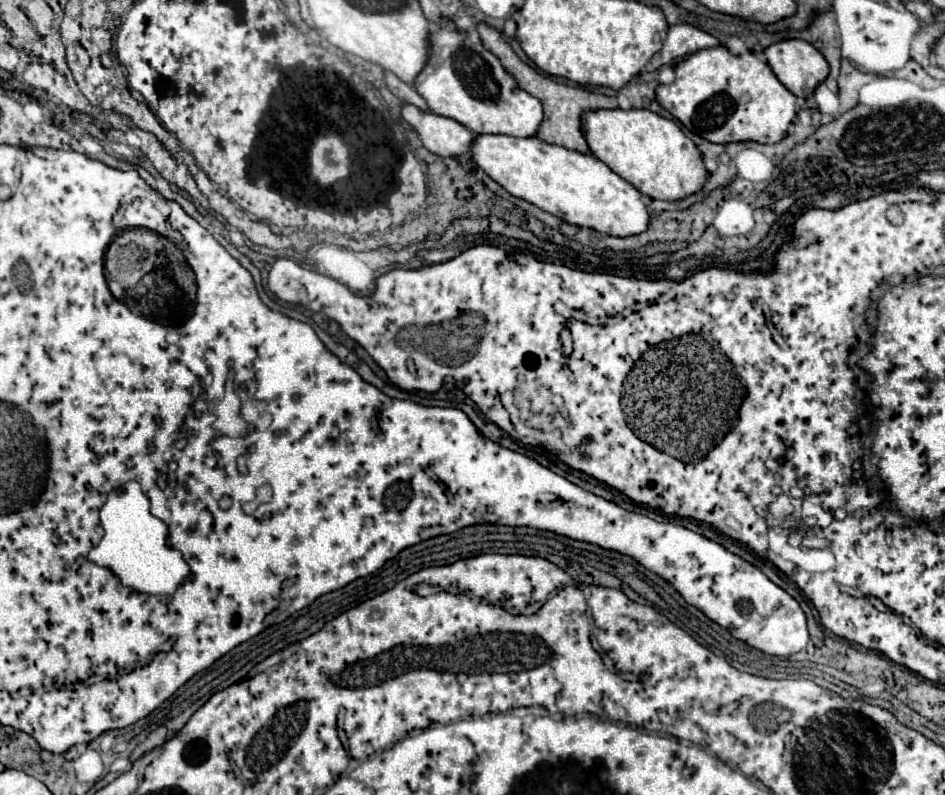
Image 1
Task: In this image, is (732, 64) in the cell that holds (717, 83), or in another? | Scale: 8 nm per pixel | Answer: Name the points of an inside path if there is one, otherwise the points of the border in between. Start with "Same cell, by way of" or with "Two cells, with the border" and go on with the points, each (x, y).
Same cell, by way of (722, 70)

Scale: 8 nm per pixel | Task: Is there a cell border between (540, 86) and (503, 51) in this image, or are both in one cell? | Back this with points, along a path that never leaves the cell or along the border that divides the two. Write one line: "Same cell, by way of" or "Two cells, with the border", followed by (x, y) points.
Same cell, by way of (521, 73)

